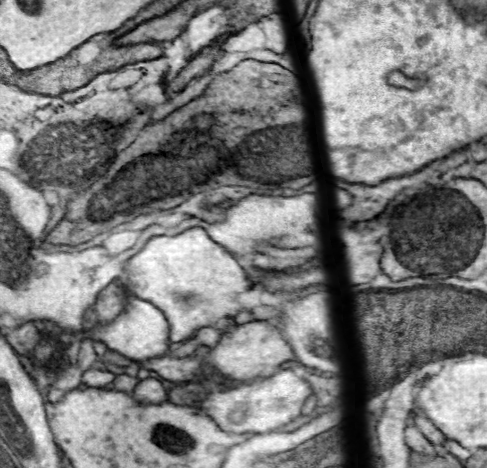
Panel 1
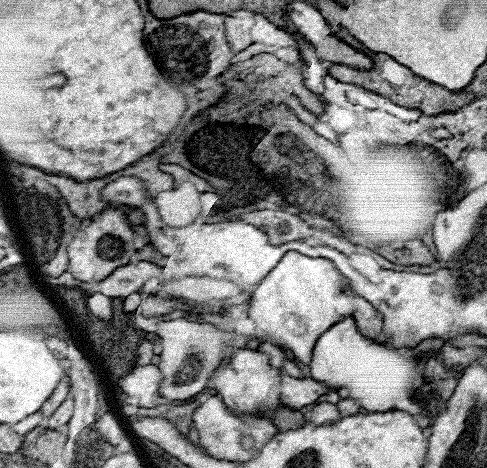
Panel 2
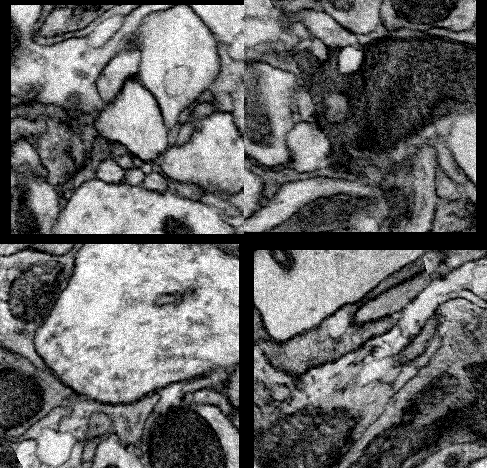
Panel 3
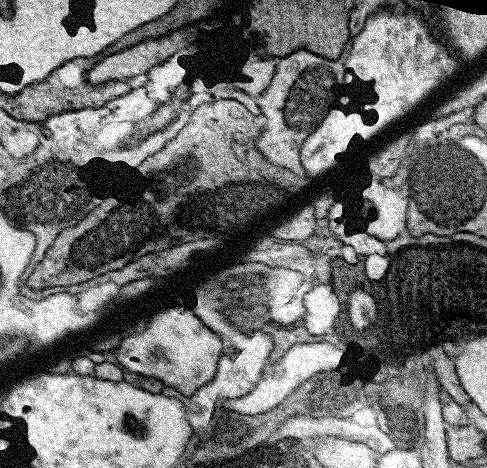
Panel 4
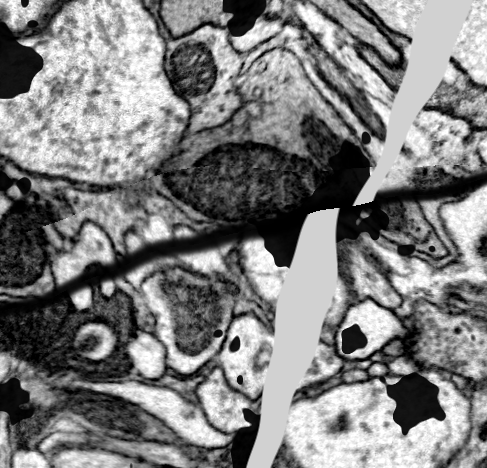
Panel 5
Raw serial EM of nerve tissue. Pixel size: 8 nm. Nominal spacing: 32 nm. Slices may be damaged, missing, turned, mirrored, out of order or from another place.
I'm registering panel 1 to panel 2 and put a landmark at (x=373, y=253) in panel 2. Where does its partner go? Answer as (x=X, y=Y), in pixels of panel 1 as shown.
(x=108, y=233)

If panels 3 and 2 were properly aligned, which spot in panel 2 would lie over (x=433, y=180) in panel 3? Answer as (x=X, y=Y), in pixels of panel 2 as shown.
(x=75, y=405)

